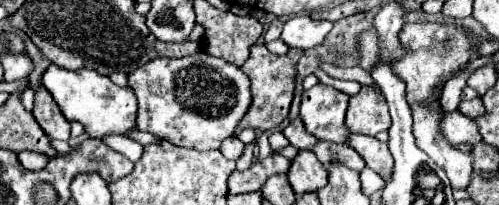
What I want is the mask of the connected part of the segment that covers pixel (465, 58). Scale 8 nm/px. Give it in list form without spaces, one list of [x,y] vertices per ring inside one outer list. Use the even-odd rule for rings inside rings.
[[[408,22],[404,24],[404,28],[400,30],[400,42],[406,50],[402,60],[392,62],[392,70],[396,72],[396,76],[406,84],[406,100],[412,108],[412,116],[414,116],[414,138],[420,150],[424,150],[450,178],[454,188],[466,188],[470,184],[470,174],[472,174],[472,152],[462,152],[458,148],[454,148],[442,134],[440,130],[440,122],[446,116],[446,110],[438,104],[440,102],[440,94],[442,94],[442,86],[446,80],[450,80],[456,72],[468,68],[468,64],[472,62],[472,52],[476,48],[476,36],[466,30],[464,26],[458,24],[438,24],[438,22]],[[432,104],[438,104],[436,110],[432,110]]]

